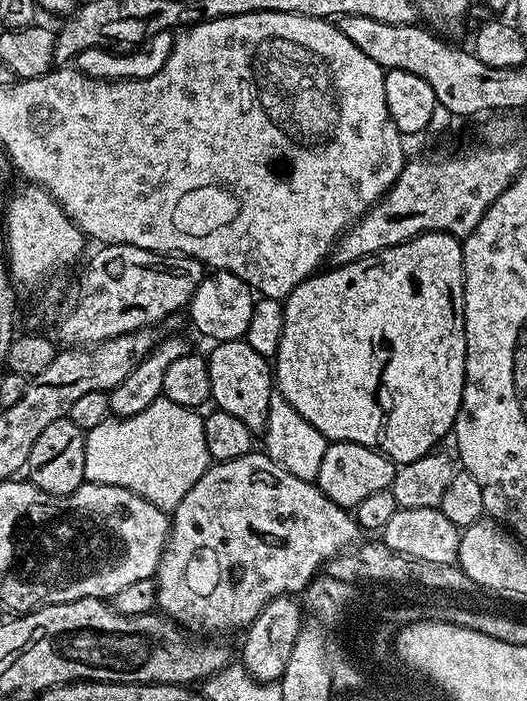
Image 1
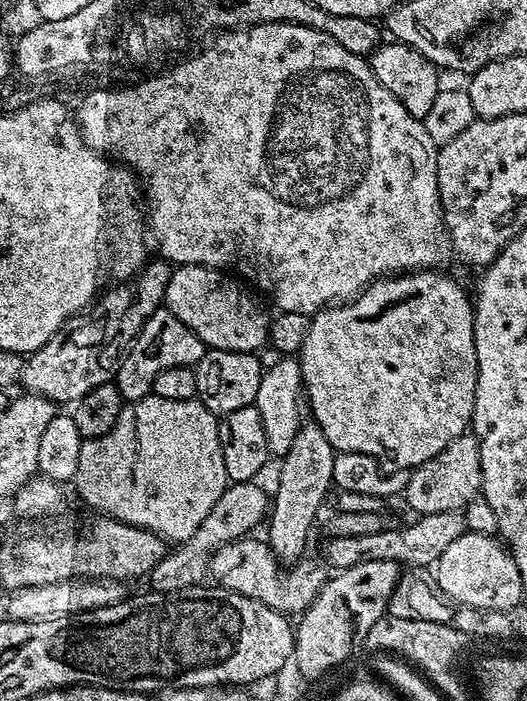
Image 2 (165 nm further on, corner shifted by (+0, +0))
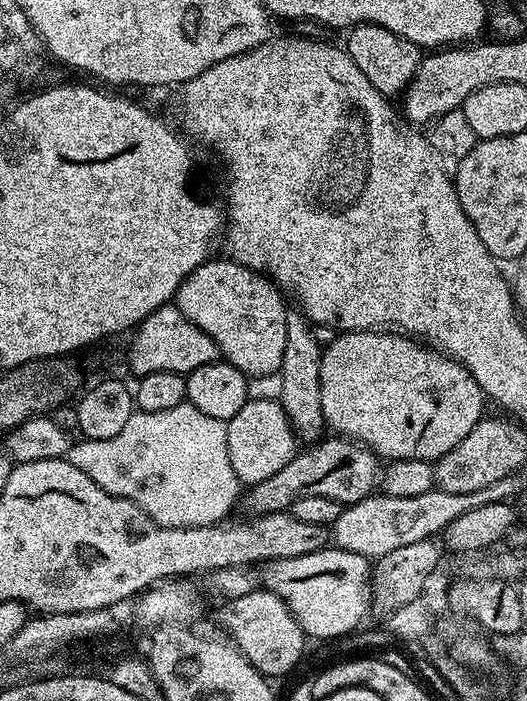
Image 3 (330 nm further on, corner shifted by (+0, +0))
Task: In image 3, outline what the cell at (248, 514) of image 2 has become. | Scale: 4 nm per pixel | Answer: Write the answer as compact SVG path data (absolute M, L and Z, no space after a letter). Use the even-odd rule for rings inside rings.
M332 438L336 440L321 439L313 443L305 450L297 451L296 457L289 464L282 466L278 474L266 478L266 482L258 482L251 485L243 493L242 508L244 504L245 513L252 516L265 516L267 512L287 512L298 498L311 498L314 494L321 498L330 498L342 506L357 504L359 500L373 495L382 484L382 460L370 448L365 448L362 444L357 444L354 440L347 438Z

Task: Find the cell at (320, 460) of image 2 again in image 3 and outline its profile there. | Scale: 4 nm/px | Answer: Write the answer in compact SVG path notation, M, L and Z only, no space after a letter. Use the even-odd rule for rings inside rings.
M299 310L288 312L286 318L286 342L278 371L280 378L280 405L286 410L288 421L297 437L304 442L316 442L325 435L326 425L322 414L322 345L312 333L312 324ZM324 432L324 433L323 433Z

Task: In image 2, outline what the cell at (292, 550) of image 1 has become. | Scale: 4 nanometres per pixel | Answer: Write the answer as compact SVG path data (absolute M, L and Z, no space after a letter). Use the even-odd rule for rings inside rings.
M442 510L442 514L426 514L416 518L413 524L404 524L401 528L385 528L378 534L366 534L365 536L332 536L328 544L327 563L333 569L341 570L354 566L356 563L371 562L371 561L387 561L394 562L401 566L407 566L412 570L424 570L420 568L431 569L438 558L442 558L442 553L449 548L454 541L465 531L464 513L463 511L455 512L454 510Z

